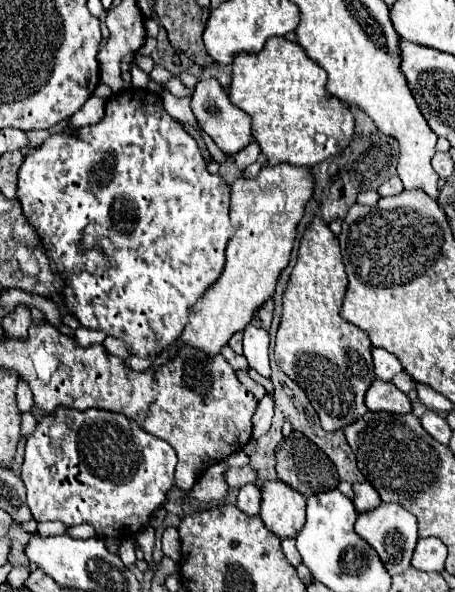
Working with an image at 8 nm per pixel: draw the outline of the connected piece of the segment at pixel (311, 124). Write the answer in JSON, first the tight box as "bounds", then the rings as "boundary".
{"bounds":[229,36,353,166],"boundary":[[[273,36],[265,42],[259,54],[237,54],[231,76],[229,98],[235,106],[251,116],[251,134],[269,164],[287,162],[293,166],[315,166],[321,160],[339,154],[353,140],[353,114],[349,112],[349,106],[325,90],[325,70],[307,58],[307,54],[295,42]]]}

